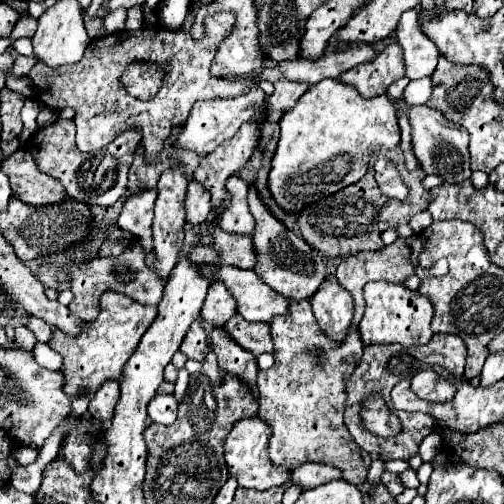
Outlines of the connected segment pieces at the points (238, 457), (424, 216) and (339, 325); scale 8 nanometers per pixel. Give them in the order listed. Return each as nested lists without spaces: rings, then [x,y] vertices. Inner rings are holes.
[[[240,419],[234,423],[234,429],[230,431],[226,443],[224,443],[224,459],[226,459],[226,467],[228,467],[228,475],[238,479],[240,487],[246,489],[270,489],[274,485],[284,485],[288,483],[288,469],[276,467],[270,457],[268,457],[268,439],[270,439],[270,429],[266,423],[262,423],[262,419]]]
[[[422,211],[422,213],[418,213],[418,215],[414,215],[412,219],[410,219],[410,227],[412,227],[412,231],[414,233],[420,233],[420,231],[424,231],[428,225],[432,223],[432,217],[430,217],[430,213],[426,213],[426,211]]]
[[[324,279],[322,287],[310,297],[310,305],[320,329],[334,341],[342,341],[352,321],[354,301],[334,279]]]

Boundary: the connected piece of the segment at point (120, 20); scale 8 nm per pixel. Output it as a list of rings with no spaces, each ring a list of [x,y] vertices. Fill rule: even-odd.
[[[106,13],[102,17],[102,23],[104,23],[106,33],[124,31],[124,19],[126,19],[126,13]]]

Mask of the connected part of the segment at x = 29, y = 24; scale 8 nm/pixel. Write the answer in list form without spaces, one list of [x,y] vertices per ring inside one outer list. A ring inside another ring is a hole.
[[[22,13],[20,21],[16,23],[16,27],[14,27],[12,35],[10,35],[10,39],[20,39],[20,37],[32,39],[34,37],[34,31],[36,31],[36,19],[30,17],[28,13]]]

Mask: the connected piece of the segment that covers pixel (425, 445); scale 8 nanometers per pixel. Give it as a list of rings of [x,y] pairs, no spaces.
[[[432,431],[432,433],[422,441],[422,445],[420,445],[420,457],[422,457],[422,461],[434,459],[434,455],[440,451],[440,447],[442,447],[442,437],[440,437],[436,431]]]

